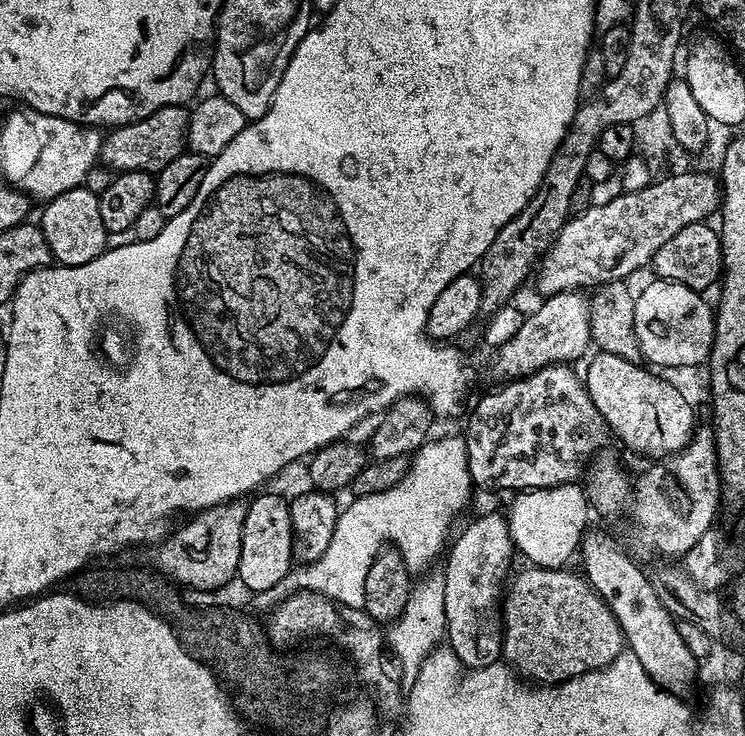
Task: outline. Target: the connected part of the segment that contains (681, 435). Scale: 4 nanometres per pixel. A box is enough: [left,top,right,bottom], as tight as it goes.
[582,351,694,458]

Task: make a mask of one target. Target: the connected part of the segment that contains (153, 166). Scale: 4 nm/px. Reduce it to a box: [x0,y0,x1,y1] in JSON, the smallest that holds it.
[99,104,189,174]

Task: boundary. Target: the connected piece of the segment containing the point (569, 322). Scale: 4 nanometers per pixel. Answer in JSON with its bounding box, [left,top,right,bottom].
[492,291,592,381]

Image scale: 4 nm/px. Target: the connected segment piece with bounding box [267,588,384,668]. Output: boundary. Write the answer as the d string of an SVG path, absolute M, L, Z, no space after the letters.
M300 589L271 609L269 616L267 639L277 649L289 649L286 647L310 637L311 630L316 630L328 634L329 638L355 661L357 667L368 668L368 664L381 664L384 659L384 632L379 621L373 619L363 607L337 604L319 590Z

